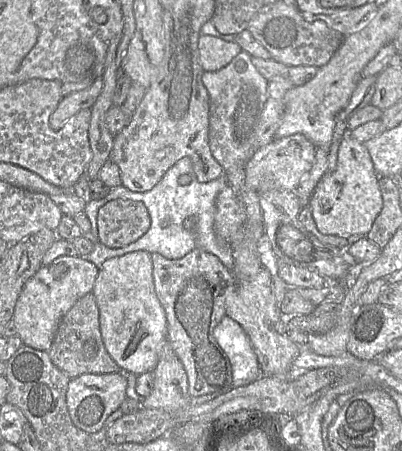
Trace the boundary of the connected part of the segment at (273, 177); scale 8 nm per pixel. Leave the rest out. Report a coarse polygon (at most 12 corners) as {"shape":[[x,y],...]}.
{"shape":[[296,133],[274,138],[245,165],[258,194],[291,190],[315,161],[316,146]]}

